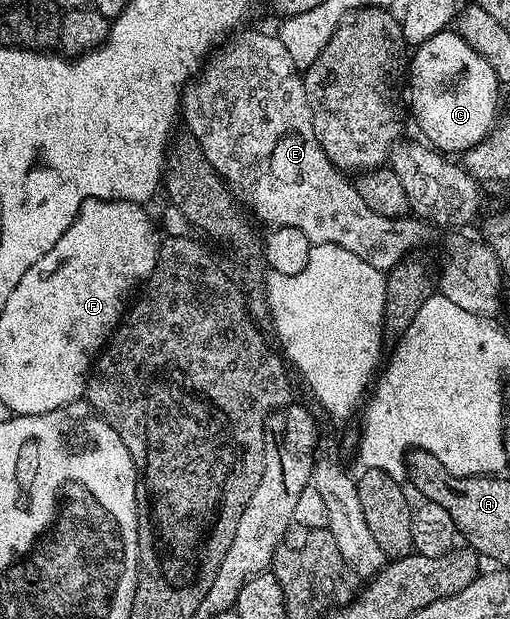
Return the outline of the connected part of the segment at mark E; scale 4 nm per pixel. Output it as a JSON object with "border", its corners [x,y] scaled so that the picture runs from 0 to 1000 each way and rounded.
{"border":[[[467,52],[455,63],[443,65],[437,78],[431,82],[420,84],[408,94],[406,103],[396,110],[390,123],[384,128],[373,129],[359,145],[353,181],[359,184],[359,195],[371,200],[369,213],[390,231],[390,237],[398,237],[398,250],[406,250],[406,263],[414,263],[414,270],[422,270],[425,281],[439,286],[443,294],[475,320],[480,317],[488,323],[490,331],[504,341],[506,347],[527,360],[525,365],[584,368],[614,396],[673,399],[680,405],[688,405],[688,412],[704,412],[704,418],[727,425],[727,431],[749,438],[775,433],[780,425],[794,420],[812,405],[824,404],[818,401],[839,386],[841,375],[845,375],[843,365],[816,347],[796,347],[792,351],[743,347],[743,341],[727,341],[727,334],[720,334],[720,328],[712,328],[712,315],[704,315],[698,297],[671,275],[657,271],[649,263],[649,257],[641,257],[641,250],[618,218],[618,205],[610,192],[610,166],[602,160],[602,147],[598,145],[598,126],[592,113],[584,111],[580,102],[573,99],[569,84],[555,76],[555,69],[533,52],[480,52]]]}

